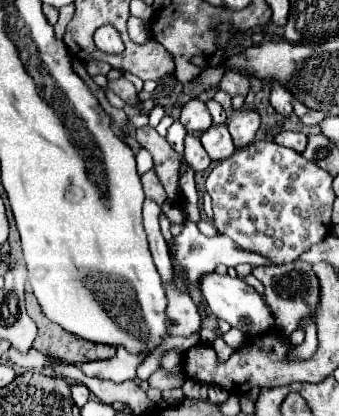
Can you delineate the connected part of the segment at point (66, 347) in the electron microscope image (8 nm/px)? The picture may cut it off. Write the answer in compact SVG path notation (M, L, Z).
M26 294L26 312L38 326L38 336L34 340L34 348L42 354L56 354L58 358L62 358L64 362L70 362L70 364L84 364L84 360L86 362L108 360L116 354L114 346L104 346L104 344L94 344L94 342L82 340L82 338L62 330L58 324L50 322L42 314L34 294Z

